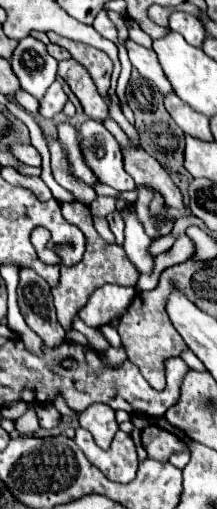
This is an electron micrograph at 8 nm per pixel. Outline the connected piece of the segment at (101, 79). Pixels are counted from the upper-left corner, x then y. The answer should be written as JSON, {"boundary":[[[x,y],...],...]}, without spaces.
{"boundary":[[[48,32],[48,38],[50,38],[50,42],[66,48],[72,54],[72,58],[90,72],[98,92],[108,102],[108,88],[110,88],[110,74],[112,74],[112,60],[108,58],[108,54],[104,54],[102,50],[96,50],[92,46],[62,38],[56,32]]]}

